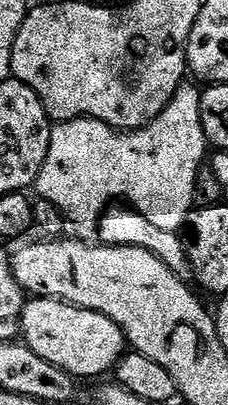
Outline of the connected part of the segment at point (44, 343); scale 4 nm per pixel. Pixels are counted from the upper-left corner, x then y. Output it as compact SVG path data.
M32 297L19 317L22 341L49 364L61 368L76 380L110 375L125 353L121 328L109 316L71 306L57 298Z

